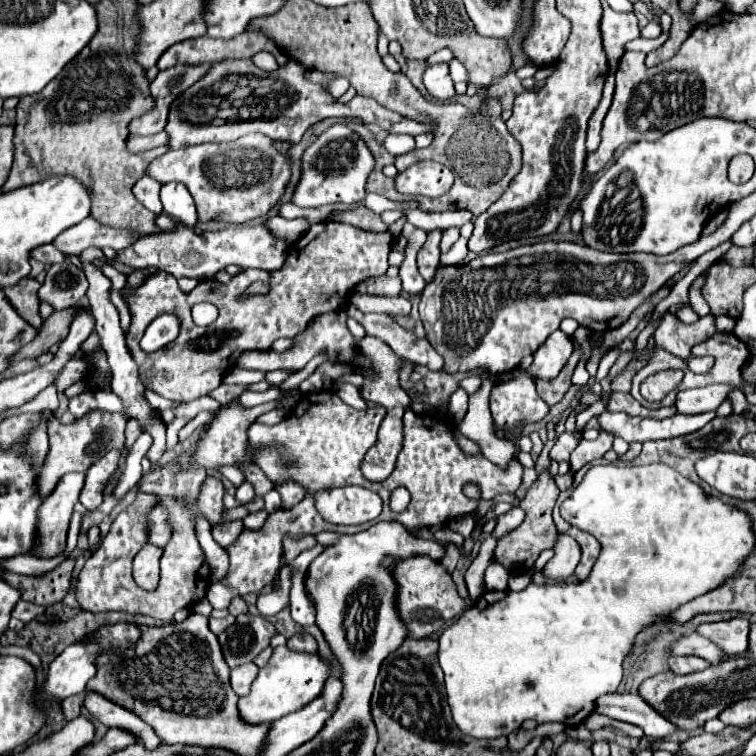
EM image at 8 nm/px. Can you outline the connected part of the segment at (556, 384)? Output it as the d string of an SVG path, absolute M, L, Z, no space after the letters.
M575 346L573 356L569 358L569 362L565 364L565 368L561 370L561 374L559 374L555 380L535 382L535 384L537 384L537 394L539 394L549 406L557 404L557 402L565 396L565 392L571 388L571 374L573 374L579 358L581 358L581 352L579 352L579 348Z

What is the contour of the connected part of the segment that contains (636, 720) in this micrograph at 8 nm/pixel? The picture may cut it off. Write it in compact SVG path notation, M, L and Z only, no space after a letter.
M603 694L595 700L595 712L643 728L647 736L667 736L677 728L647 706L637 694Z

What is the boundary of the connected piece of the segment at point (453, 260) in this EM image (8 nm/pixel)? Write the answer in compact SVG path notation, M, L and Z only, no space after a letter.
M459 238L451 250L447 254L441 254L441 264L459 264L465 256L469 254L469 248L467 248L467 238Z

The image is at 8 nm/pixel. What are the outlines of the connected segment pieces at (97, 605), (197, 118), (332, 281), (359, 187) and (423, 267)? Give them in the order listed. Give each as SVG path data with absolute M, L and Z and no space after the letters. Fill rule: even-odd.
M217 478L205 480L205 486L201 486L201 494L193 510L185 510L185 506L177 506L177 502L169 502L169 498L161 498L155 494L137 494L135 502L115 518L101 546L91 554L91 558L85 562L83 570L79 572L79 578L75 584L75 598L79 606L87 612L118 611L125 614L153 616L163 622L171 622L173 614L179 608L199 602L209 588L209 566L205 562L203 550L193 532L193 516L201 514L211 524L223 522L221 520L223 494L225 494L223 484ZM157 502L161 502L171 512L173 538L169 546L165 546L165 552L161 556L161 586L157 586L157 590L153 592L147 592L135 586L135 580L131 578L131 560L145 546L147 512L149 512L149 506L155 506Z
M251 60L219 62L211 66L203 78L173 100L165 126L169 136L167 146L175 150L203 142L233 142L249 132L261 132L273 140L297 144L311 124L325 118L361 118L363 122L379 124L387 132L411 136L435 130L435 124L395 114L365 96L355 96L349 104L341 104L329 92L309 82L305 72L307 68L297 60L289 60L275 72L259 70Z
M325 220L325 222L313 224L309 228L309 232L289 248L287 260L279 270L271 270L271 272L267 272L267 270L243 270L241 274L233 276L229 284L221 284L217 280L203 280L191 292L181 292L181 288L177 286L177 280L171 274L165 274L163 270L159 270L159 272L147 276L143 280L143 284L137 288L121 288L121 294L125 294L125 302L127 302L129 312L131 312L131 326L129 326L129 332L125 336L125 344L135 360L135 364L139 366L141 382L145 384L145 388L149 388L149 390L153 390L159 396L169 398L169 400L195 400L199 396L209 394L211 390L215 390L219 386L225 370L235 366L241 352L269 350L269 346L277 338L293 338L297 332L305 330L305 326L315 316L329 312L329 310L339 310L341 306L345 308L349 294L357 282L371 278L371 276L381 276L387 272L387 254L391 250L391 242L393 242L393 236L389 232L369 232L369 230L351 226L351 224ZM257 280L267 282L271 292L267 296L243 298L243 290L249 288ZM197 302L213 302L219 308L219 318L213 324L209 324L207 328L201 328L191 320L191 306ZM163 312L175 314L179 318L181 332L175 338L175 342L167 344L165 348L161 348L157 352L145 354L139 348L139 338L145 332L145 328Z
M335 124L323 132L303 154L303 176L295 190L293 204L315 208L323 204L353 204L365 196L365 180L373 170L373 156L365 142L345 124Z
M431 230L417 254L417 268L419 274L425 278L425 282L431 282L439 268L439 254L441 254L439 242L441 242L441 230Z

